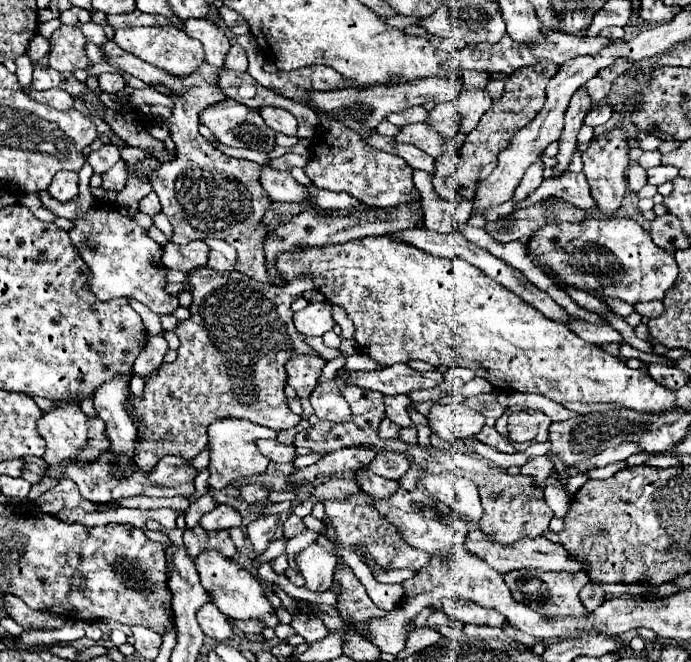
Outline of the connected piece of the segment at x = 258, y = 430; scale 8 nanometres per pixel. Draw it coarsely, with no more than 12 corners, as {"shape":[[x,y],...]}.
{"shape":[[247,420],[209,426],[209,486],[263,474],[259,438],[277,432]]}

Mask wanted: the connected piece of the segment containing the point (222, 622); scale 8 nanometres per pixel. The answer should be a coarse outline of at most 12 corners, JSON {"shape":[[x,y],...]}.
{"shape":[[213,602],[199,608],[205,636],[219,642],[235,634],[229,618]]}

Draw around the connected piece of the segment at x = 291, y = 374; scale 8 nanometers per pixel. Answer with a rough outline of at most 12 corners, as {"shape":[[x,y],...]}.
{"shape":[[297,354],[285,364],[287,384],[297,390],[308,417],[309,394],[317,386],[325,358]]}

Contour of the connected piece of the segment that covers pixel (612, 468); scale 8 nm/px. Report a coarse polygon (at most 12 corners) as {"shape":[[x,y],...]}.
{"shape":[[626,461],[615,462],[587,472],[591,479],[607,479],[625,467]]}

